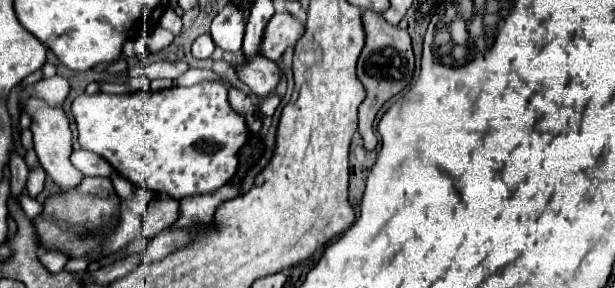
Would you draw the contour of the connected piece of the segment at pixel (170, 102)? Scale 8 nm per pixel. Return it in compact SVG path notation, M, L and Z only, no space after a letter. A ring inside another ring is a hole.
M202 80L194 86L172 86L168 90L148 94L80 94L72 102L72 114L76 118L78 140L84 150L106 158L126 180L152 192L164 192L176 200L222 188L234 176L238 168L238 150L250 136L246 118L232 110L228 102L228 88L222 80Z

